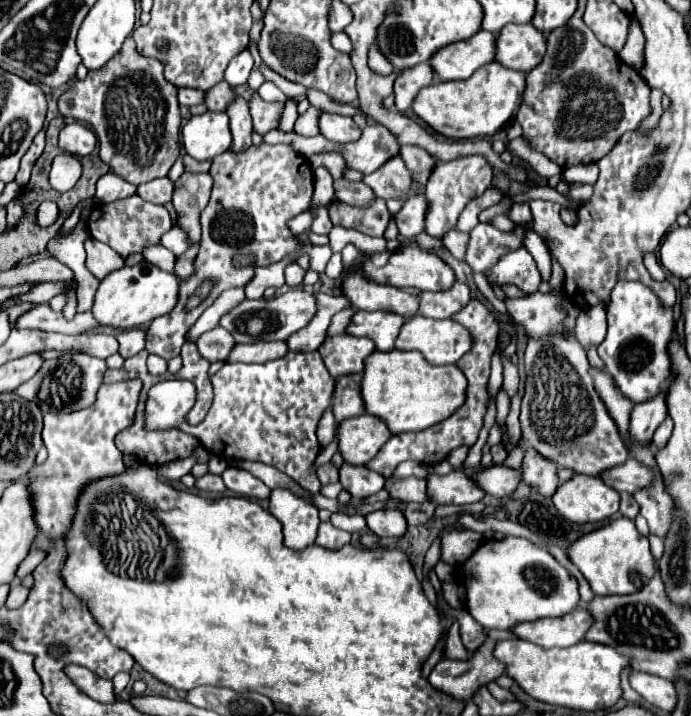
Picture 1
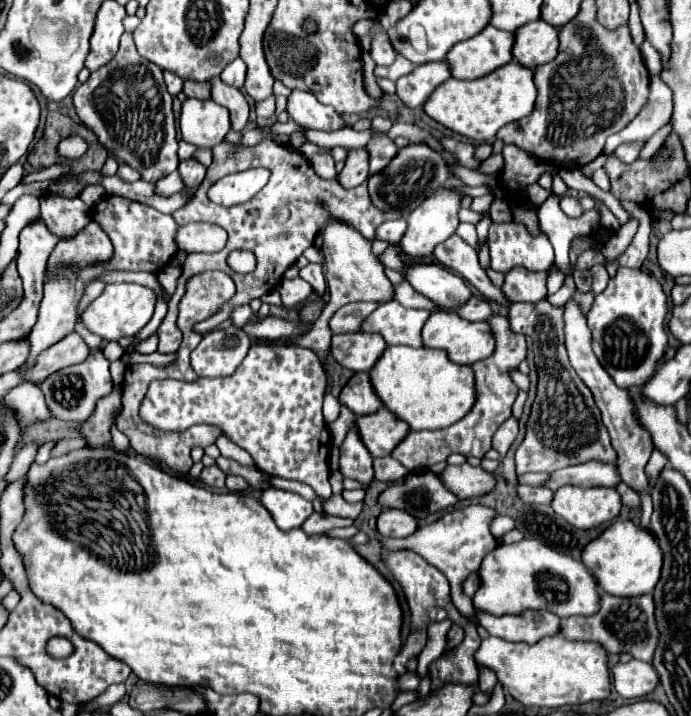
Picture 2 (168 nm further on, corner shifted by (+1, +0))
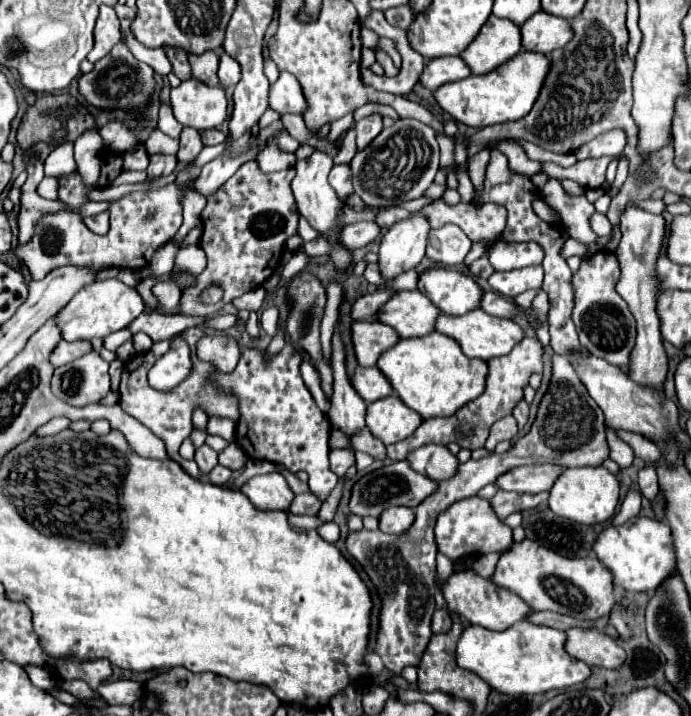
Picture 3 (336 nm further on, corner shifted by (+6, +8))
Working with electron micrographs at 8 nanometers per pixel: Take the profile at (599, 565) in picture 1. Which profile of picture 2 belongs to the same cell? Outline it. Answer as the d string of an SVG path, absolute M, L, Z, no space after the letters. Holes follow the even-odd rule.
M616 520L582 550L582 564L592 570L598 586L612 596L650 594L660 578L662 552L656 538L634 522Z

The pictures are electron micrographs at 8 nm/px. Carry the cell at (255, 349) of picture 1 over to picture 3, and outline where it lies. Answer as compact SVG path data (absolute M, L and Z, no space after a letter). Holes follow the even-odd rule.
M315 150L309 158L305 160L297 160L295 164L295 178L291 180L291 190L295 194L295 202L297 202L297 208L299 212L309 220L309 224L317 230L317 232L329 232L329 240L333 244L333 264L339 272L343 272L349 264L351 264L351 254L349 250L343 250L343 246L337 244L337 234L341 228L337 228L337 212L341 210L343 202L339 204L339 198L335 198L335 192L331 190L329 182L327 182L327 176L333 168L333 156L321 152L321 150Z

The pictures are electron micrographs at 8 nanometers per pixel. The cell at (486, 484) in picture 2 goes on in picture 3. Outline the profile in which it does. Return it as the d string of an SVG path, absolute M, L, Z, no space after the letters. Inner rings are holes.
M443 444L421 446L413 452L409 452L405 460L409 462L409 466L415 472L427 474L435 482L441 482L443 478L451 478L451 474L455 474L455 470L459 466L457 456L453 456L447 450L447 446L443 446Z

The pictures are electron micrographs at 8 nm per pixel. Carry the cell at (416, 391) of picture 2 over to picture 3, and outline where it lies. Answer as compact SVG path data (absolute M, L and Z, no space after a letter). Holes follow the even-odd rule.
M441 332L421 338L401 338L393 350L387 350L387 354L379 358L377 368L389 378L397 396L411 410L417 410L423 420L453 416L461 406L483 394L487 378L487 362L467 358L455 340Z

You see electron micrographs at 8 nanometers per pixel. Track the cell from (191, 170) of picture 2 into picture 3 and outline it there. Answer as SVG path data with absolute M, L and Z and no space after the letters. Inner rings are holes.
M185 126L183 132L181 132L181 138L179 138L179 152L177 152L177 158L183 160L183 162L191 162L199 152L201 152L203 144L201 144L201 136L195 128L189 128Z

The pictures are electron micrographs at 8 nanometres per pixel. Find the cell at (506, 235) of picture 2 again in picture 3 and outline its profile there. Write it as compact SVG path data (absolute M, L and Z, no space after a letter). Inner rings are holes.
M495 240L487 258L497 272L507 272L507 270L527 268L527 266L537 266L543 260L543 250L539 250L535 242L503 246L503 242Z

